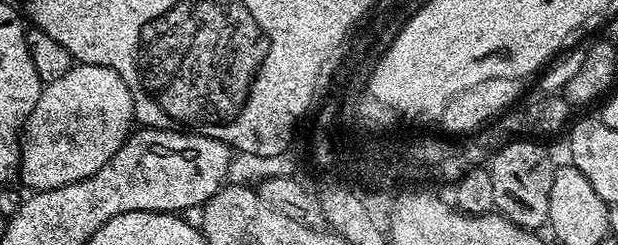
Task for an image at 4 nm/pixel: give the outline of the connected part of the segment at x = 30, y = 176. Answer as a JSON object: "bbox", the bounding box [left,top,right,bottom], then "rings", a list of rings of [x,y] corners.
{"bbox":[18,65,134,192],"rings":[[[73,65],[66,75],[47,82],[41,88],[39,101],[22,130],[18,177],[30,187],[29,190],[40,192],[57,189],[96,174],[124,144],[134,118],[129,85],[117,72],[101,65]]]}

